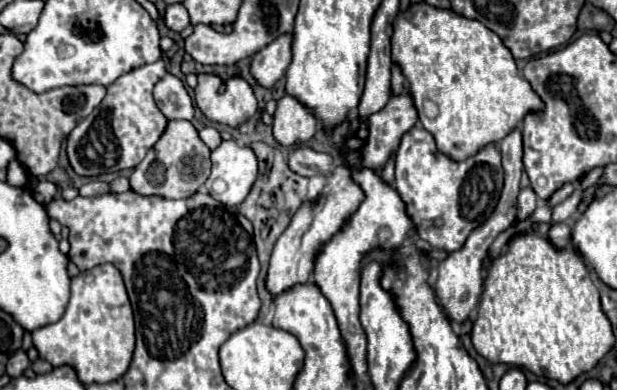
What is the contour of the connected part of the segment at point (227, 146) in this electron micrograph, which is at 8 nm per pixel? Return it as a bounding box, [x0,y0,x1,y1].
[205,141,257,205]

